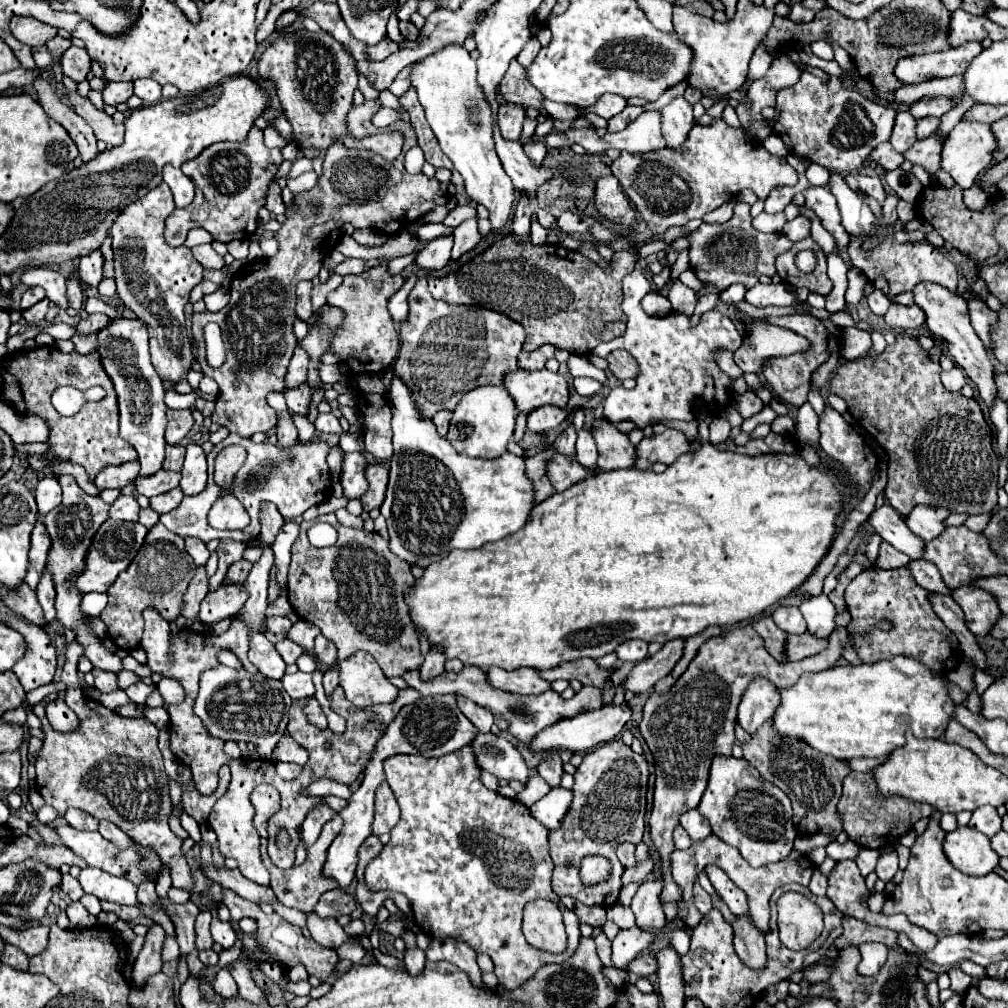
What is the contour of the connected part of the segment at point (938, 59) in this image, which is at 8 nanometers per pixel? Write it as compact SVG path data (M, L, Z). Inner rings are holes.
M972 41L972 43L938 51L938 53L902 57L896 63L894 75L904 85L920 85L932 79L960 75L964 73L964 65L968 65L968 61L972 61L972 57L976 57L980 51L982 51L982 45Z

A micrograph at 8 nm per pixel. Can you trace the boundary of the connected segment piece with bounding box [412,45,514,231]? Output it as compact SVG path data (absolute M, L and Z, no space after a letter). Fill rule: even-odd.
M448 45L412 69L412 85L426 109L426 119L438 137L440 149L450 157L454 169L464 177L466 193L486 209L490 209L492 231L500 231L514 203L514 185L504 173L492 141L492 115L488 103L476 85L476 61L462 45Z

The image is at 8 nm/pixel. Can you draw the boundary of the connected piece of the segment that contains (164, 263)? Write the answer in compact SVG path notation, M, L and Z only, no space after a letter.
M160 183L156 189L148 191L146 197L138 199L136 203L128 205L124 213L120 213L120 219L112 225L112 249L114 249L114 271L116 271L116 285L118 285L118 297L120 301L136 313L146 325L150 327L150 353L152 363L158 375L164 381L164 389L176 389L180 379L186 379L192 369L192 349L190 349L190 337L184 325L184 305L190 299L190 291L202 281L202 265L194 259L192 251L188 247L170 247L164 239L164 223L166 217L176 209L172 193L168 185Z

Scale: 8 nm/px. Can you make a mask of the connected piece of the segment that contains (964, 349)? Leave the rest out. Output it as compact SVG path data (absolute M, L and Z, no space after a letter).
M936 283L916 285L914 299L916 299L916 305L926 313L926 325L928 325L930 333L934 337L940 337L942 341L946 341L948 355L952 357L952 361L958 367L964 369L968 379L976 385L976 391L978 391L980 399L990 407L992 405L992 397L996 395L996 383L994 383L994 377L992 377L994 375L994 367L992 367L992 361L990 361L988 353L984 351L982 341L978 339L978 335L974 333L974 329L970 325L968 301L962 295L952 293L952 291L944 289L942 285L936 285Z

